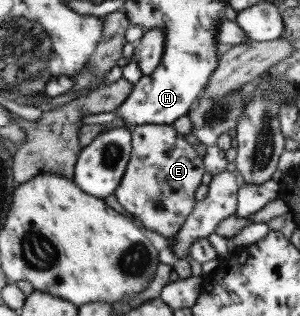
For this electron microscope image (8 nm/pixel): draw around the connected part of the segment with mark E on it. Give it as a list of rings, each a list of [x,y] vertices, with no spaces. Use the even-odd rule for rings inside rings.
[[[141,124],[133,130],[133,155],[121,187],[115,195],[122,207],[138,219],[137,223],[165,238],[168,237],[168,240],[173,239],[196,208],[197,191],[202,187],[204,172],[206,167],[203,156],[198,156],[198,152],[186,141],[184,134],[179,134],[173,125]]]

